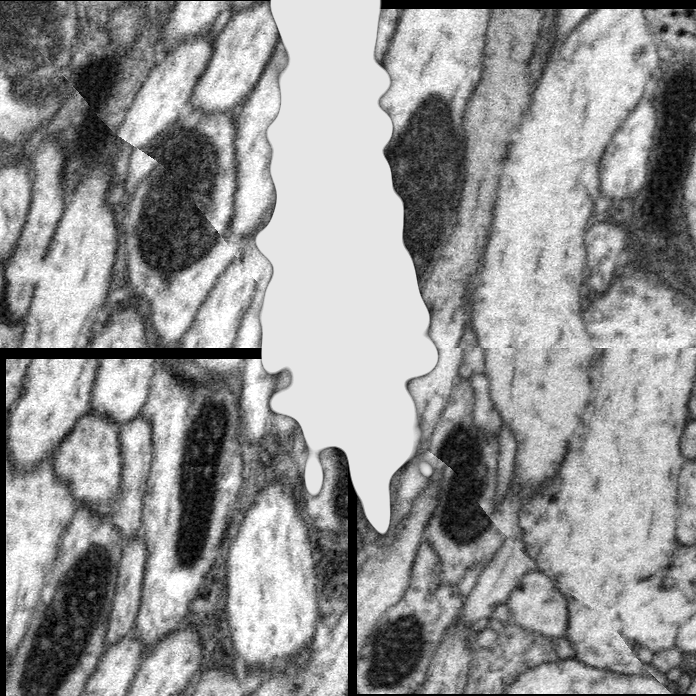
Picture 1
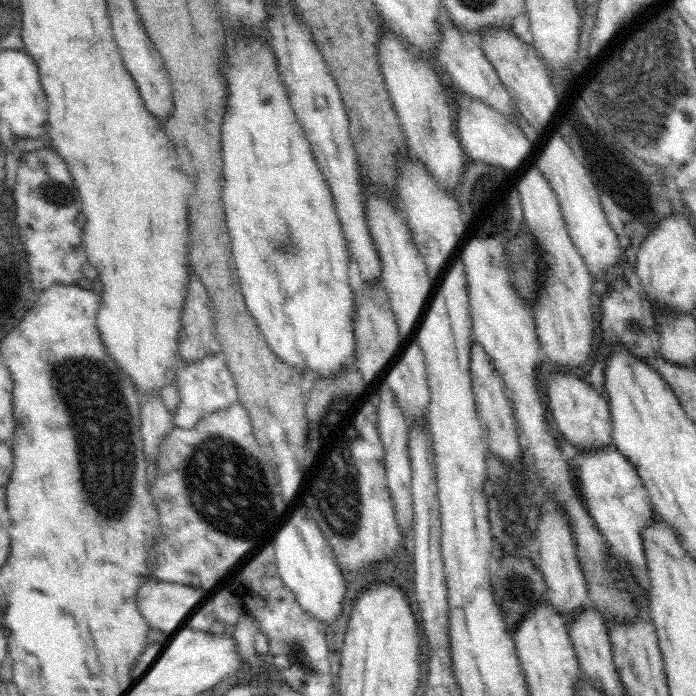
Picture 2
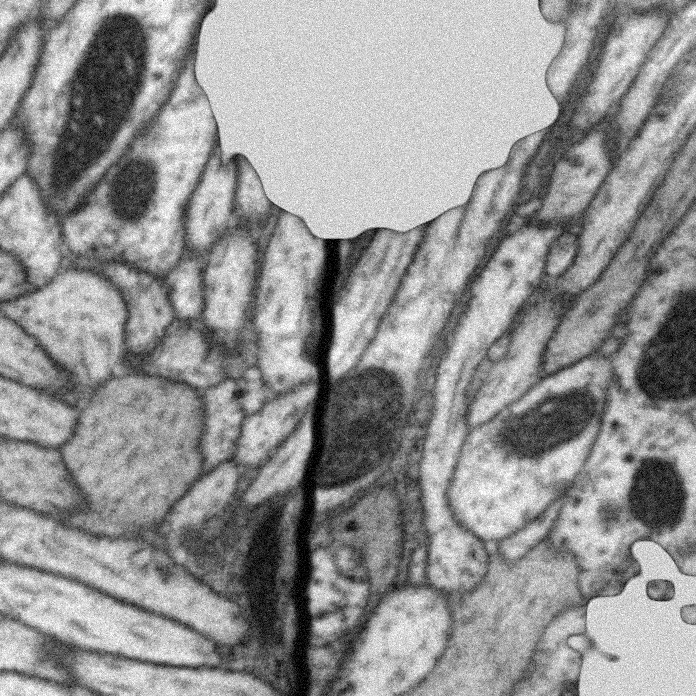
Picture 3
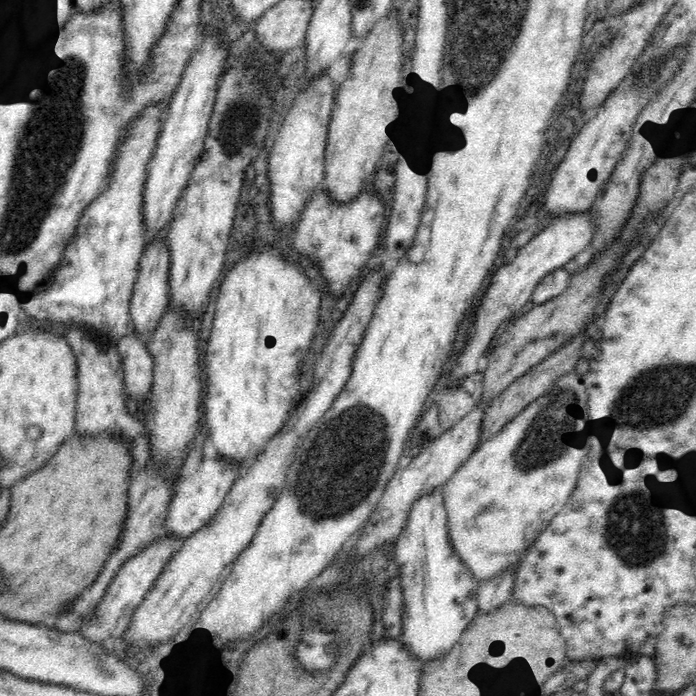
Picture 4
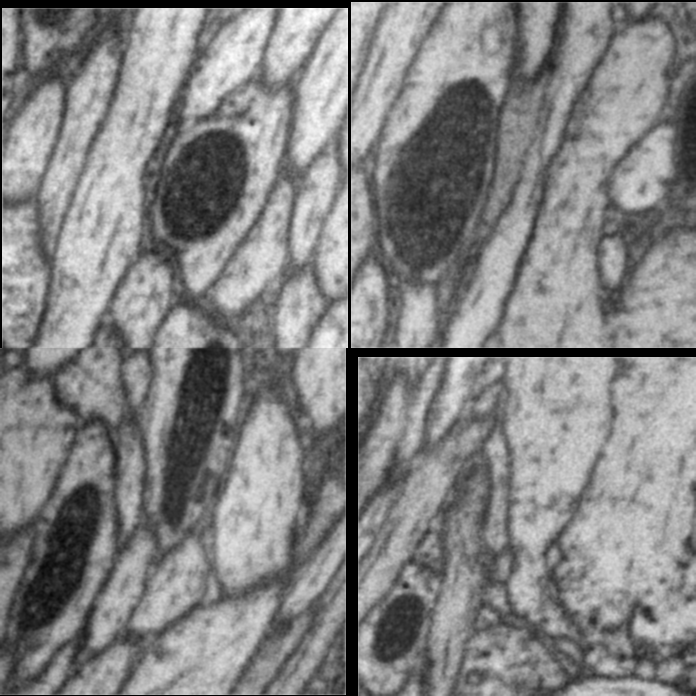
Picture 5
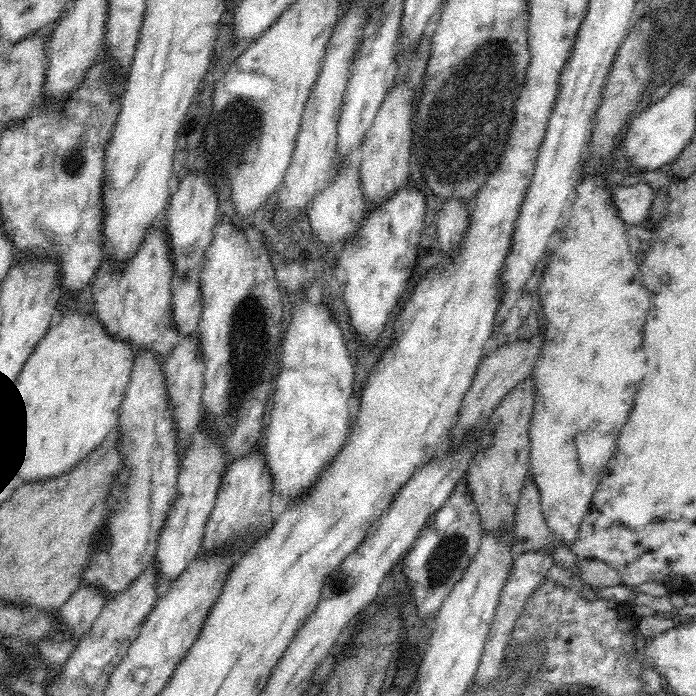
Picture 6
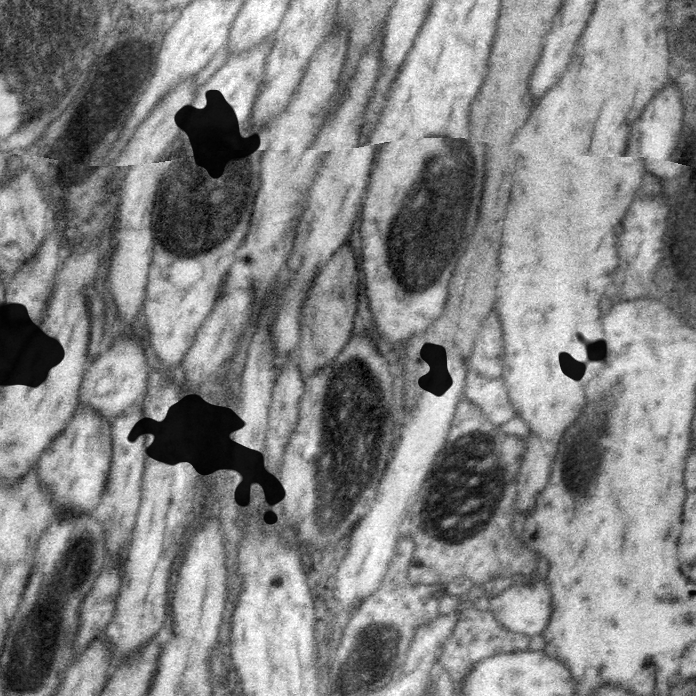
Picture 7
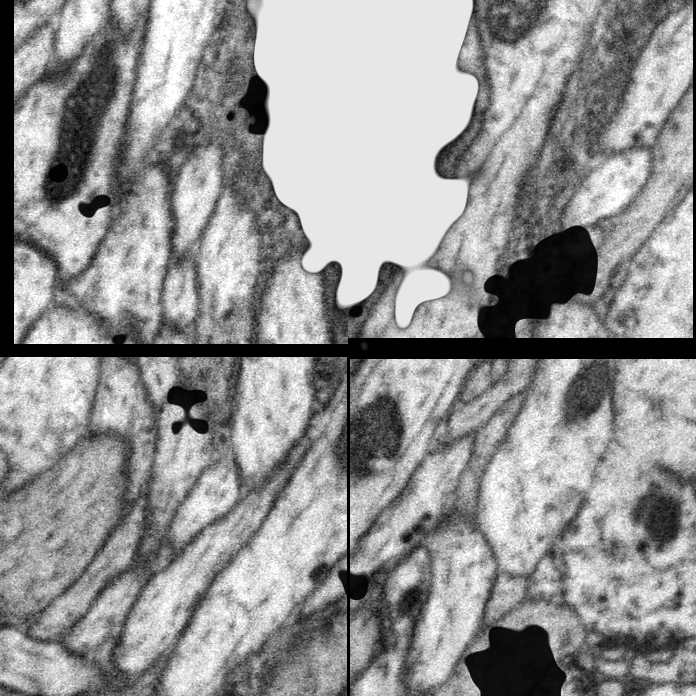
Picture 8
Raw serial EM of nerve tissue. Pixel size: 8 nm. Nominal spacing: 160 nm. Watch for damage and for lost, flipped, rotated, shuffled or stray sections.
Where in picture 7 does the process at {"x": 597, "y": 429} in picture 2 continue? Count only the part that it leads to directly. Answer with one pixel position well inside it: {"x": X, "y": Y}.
{"x": 114, "y": 382}

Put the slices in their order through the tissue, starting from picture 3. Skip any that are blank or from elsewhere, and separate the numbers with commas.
3, 4, 8, 6, 5, 1, 7, 2

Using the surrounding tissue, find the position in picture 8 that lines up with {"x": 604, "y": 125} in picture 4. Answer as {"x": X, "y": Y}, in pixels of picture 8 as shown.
{"x": 636, "y": 86}

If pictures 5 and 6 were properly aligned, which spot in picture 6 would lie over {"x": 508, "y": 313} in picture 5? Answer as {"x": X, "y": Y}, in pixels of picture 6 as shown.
{"x": 541, "y": 266}

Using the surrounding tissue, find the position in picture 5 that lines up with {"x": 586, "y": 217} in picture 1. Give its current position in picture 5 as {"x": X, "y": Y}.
{"x": 608, "y": 220}

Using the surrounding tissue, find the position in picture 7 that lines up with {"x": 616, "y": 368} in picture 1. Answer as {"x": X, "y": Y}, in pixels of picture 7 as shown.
{"x": 632, "y": 382}

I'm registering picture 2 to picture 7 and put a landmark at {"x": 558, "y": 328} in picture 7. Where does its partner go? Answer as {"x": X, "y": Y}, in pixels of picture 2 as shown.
{"x": 134, "y": 315}

